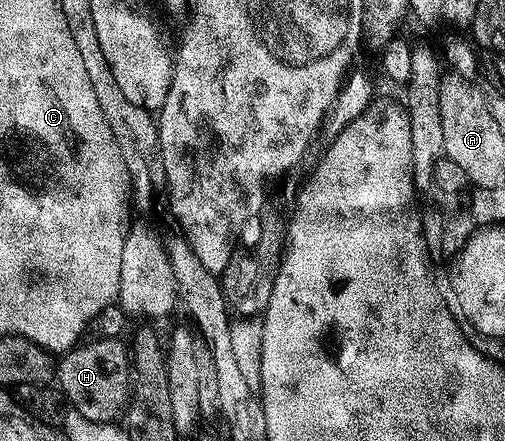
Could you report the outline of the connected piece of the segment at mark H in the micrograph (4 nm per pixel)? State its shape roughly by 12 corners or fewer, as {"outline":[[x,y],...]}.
{"outline":[[102,337],[63,354],[54,377],[84,419],[129,404],[128,349]]}

